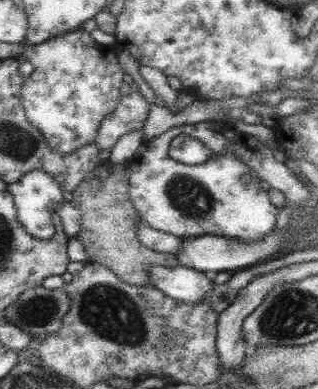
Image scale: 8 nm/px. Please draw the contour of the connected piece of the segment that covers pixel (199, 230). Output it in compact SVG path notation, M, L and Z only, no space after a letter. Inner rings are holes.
M208 122L174 126L148 142L144 140L130 158L132 172L128 178L128 198L138 212L140 222L152 230L178 236L180 240L218 236L250 244L266 238L266 234L274 230L278 208L270 202L268 192L256 180L256 174L232 156L232 152L224 150L226 144L226 138L210 128ZM178 134L194 138L196 148L204 144L214 152L214 158L196 166L186 166L168 158L170 140Z

